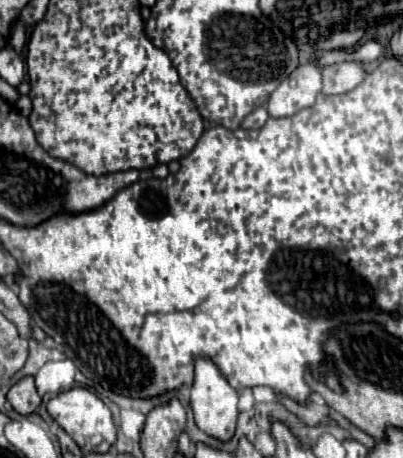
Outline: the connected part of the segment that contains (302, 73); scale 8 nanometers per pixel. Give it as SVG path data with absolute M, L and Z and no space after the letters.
M303 62L281 86L269 96L267 112L273 118L293 116L315 104L323 88L323 70L313 62Z

